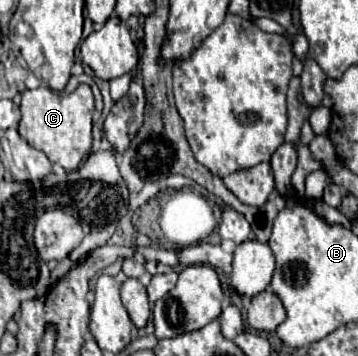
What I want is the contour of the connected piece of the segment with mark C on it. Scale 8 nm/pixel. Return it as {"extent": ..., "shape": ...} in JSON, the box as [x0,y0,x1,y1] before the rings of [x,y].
{"extent":[18,85,94,171],"shape":[[[78,85],[78,89],[66,97],[58,95],[50,87],[38,87],[22,93],[22,119],[18,125],[18,133],[34,147],[46,153],[52,163],[62,165],[66,171],[78,169],[82,157],[90,151],[92,145],[92,109],[94,97],[88,85]]]}

